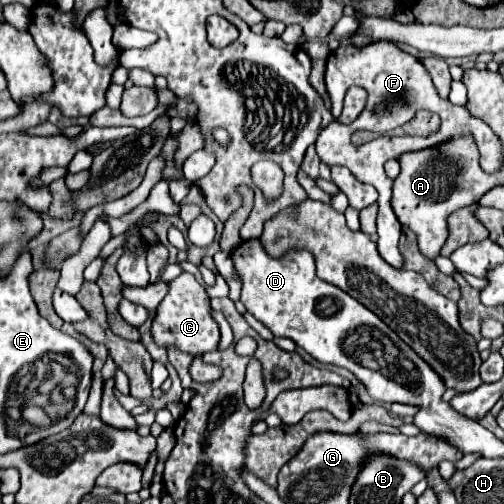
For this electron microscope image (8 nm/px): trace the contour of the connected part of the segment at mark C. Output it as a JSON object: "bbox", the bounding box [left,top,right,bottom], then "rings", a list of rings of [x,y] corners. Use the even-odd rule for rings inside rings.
{"bbox":[152,273,220,357],"rings":[[[182,273],[168,285],[170,289],[166,293],[166,299],[160,303],[152,323],[154,341],[162,347],[176,345],[178,349],[184,349],[186,353],[192,353],[196,357],[200,357],[200,353],[208,353],[216,349],[220,341],[220,329],[210,315],[210,305],[208,305],[210,299],[204,285],[192,273]]]}

